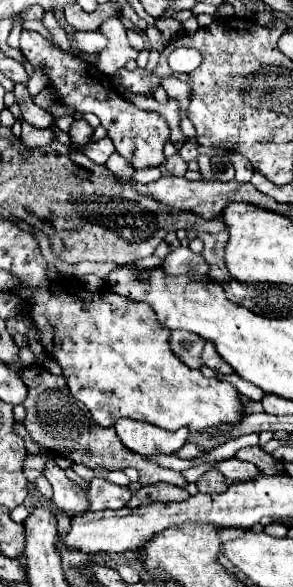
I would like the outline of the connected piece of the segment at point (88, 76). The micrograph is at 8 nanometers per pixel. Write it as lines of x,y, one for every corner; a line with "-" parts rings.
22,31
20,35
20,51
26,57
26,61
32,67
40,67
48,75
48,83
58,99
58,103
72,107
80,113
94,113
102,127
106,129
108,137
112,139
116,153
122,155
132,163
134,169
154,167
164,161
164,145
170,139
170,129
164,117
150,111
140,111
136,105
132,105
128,99
120,97
116,87
106,75
100,75
96,67
86,63
84,59
78,59
76,55
70,55
58,47
40,33
34,31

